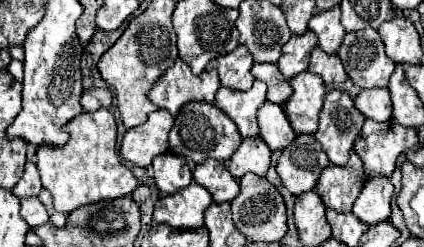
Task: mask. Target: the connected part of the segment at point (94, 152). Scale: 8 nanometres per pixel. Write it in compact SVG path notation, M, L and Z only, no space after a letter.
M108 108L82 112L72 122L68 122L64 130L70 134L70 140L64 146L40 146L36 152L36 166L40 170L42 186L50 190L54 198L54 208L58 212L70 214L80 206L100 200L116 200L136 190L138 180L116 154L116 122Z

